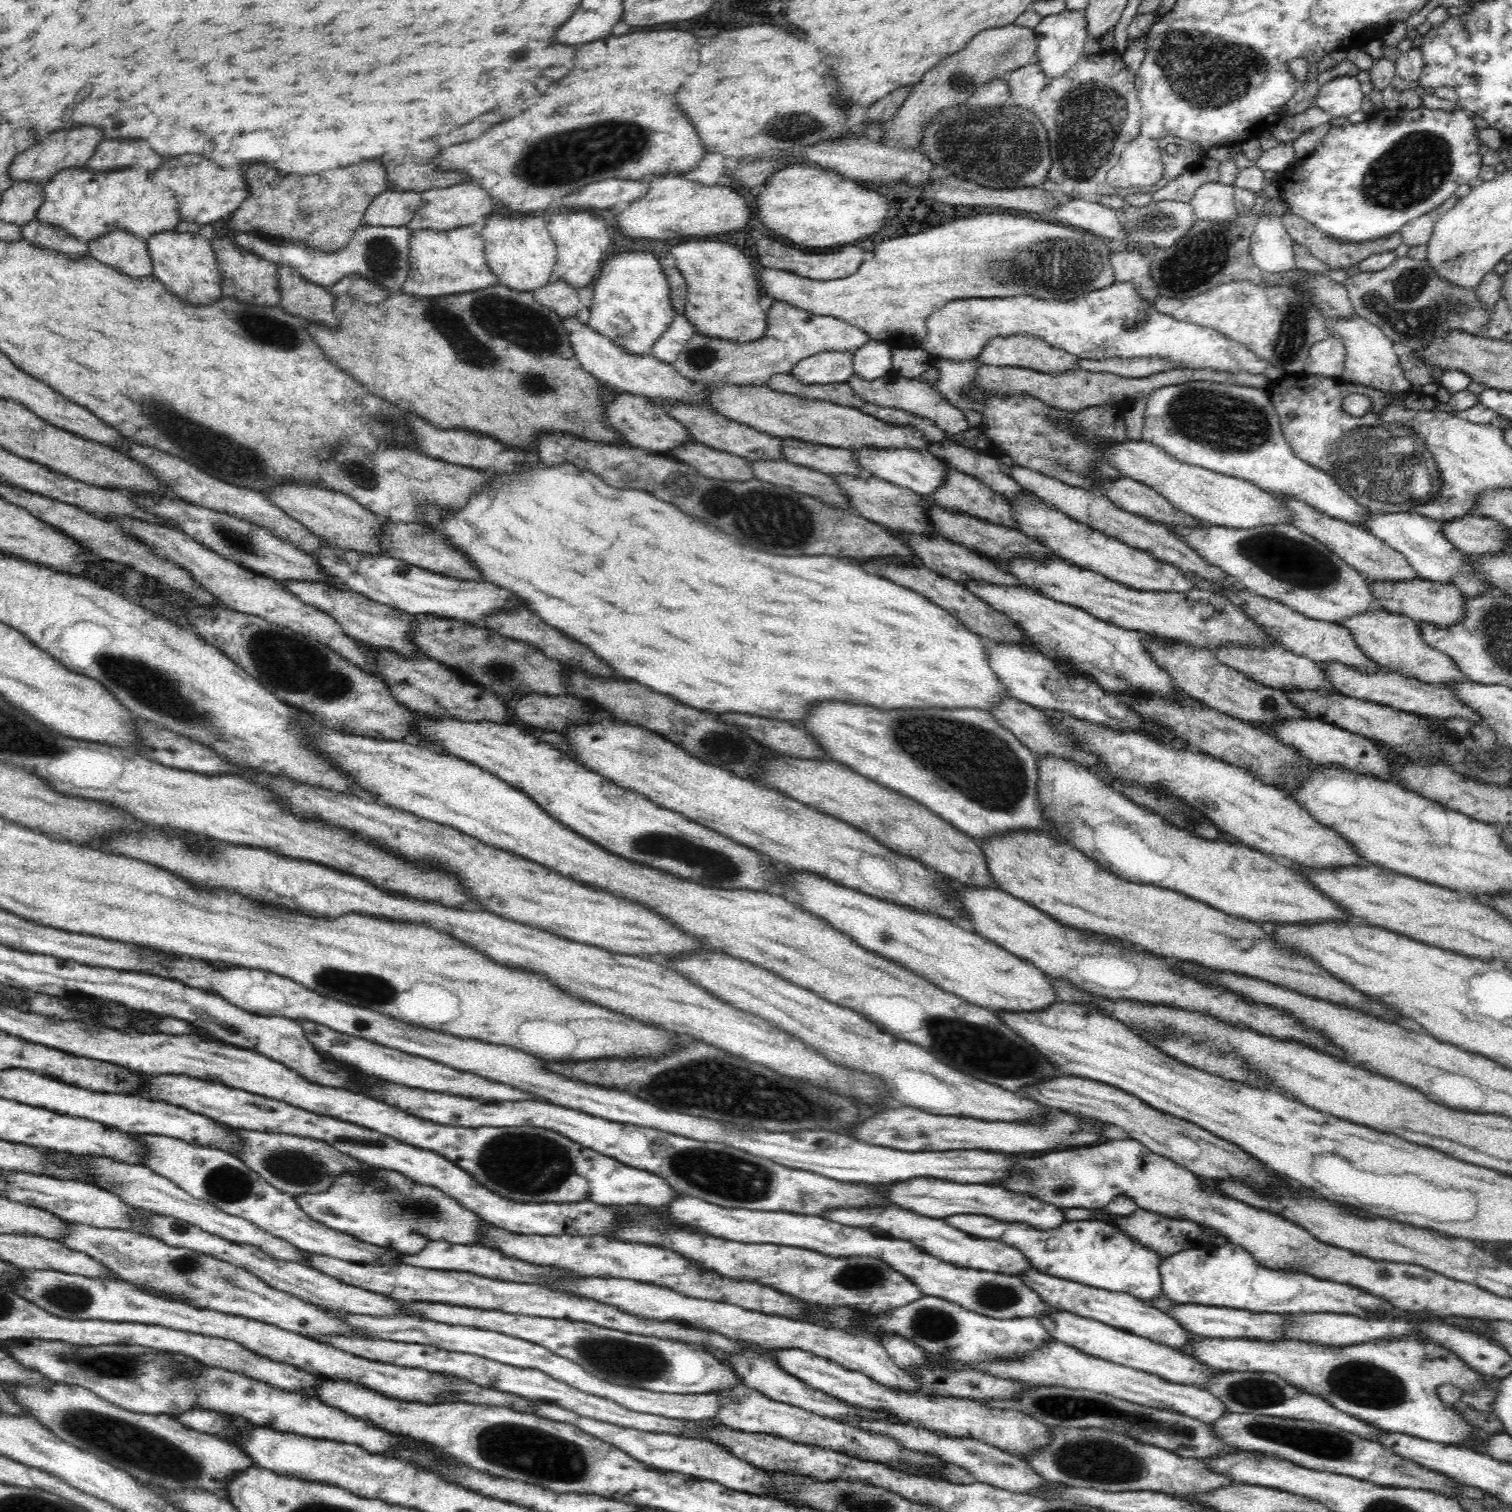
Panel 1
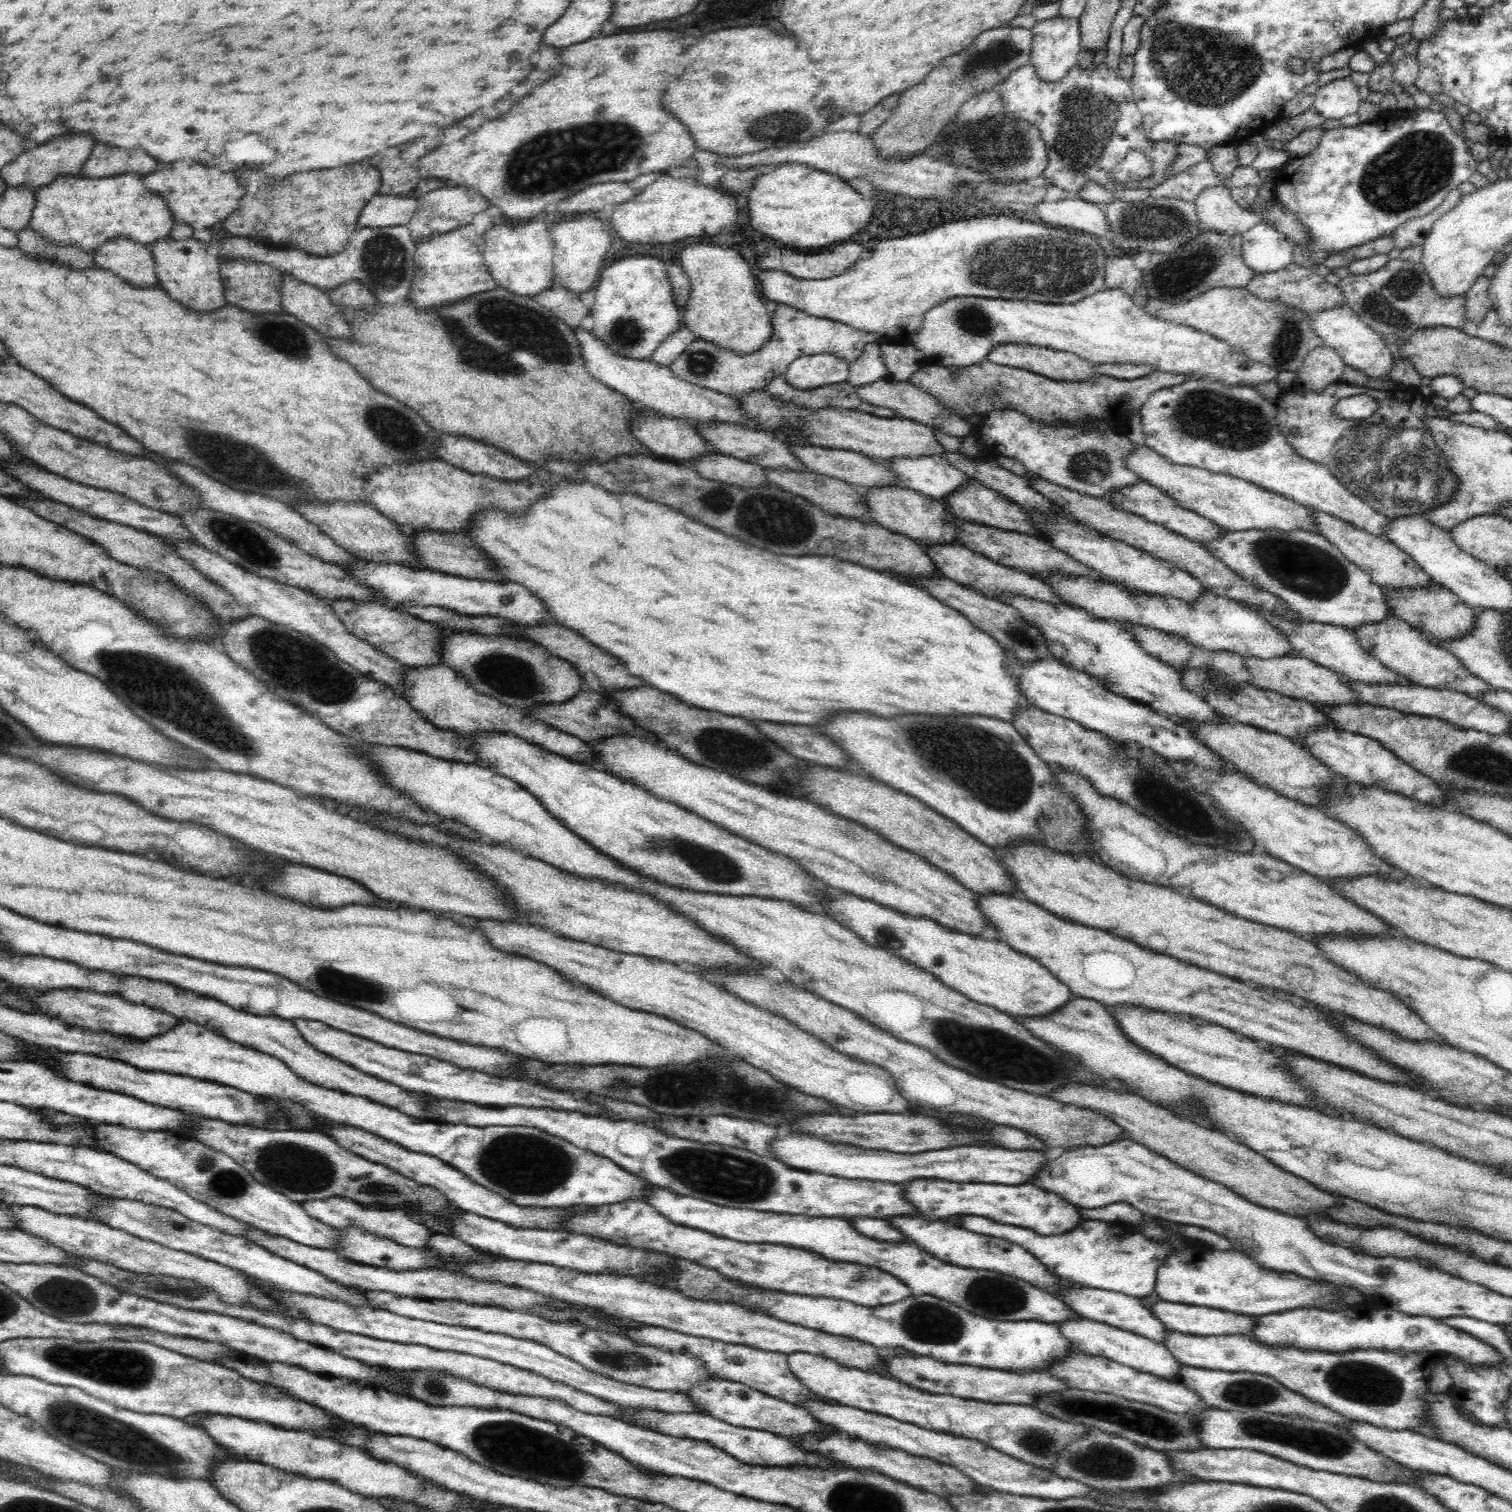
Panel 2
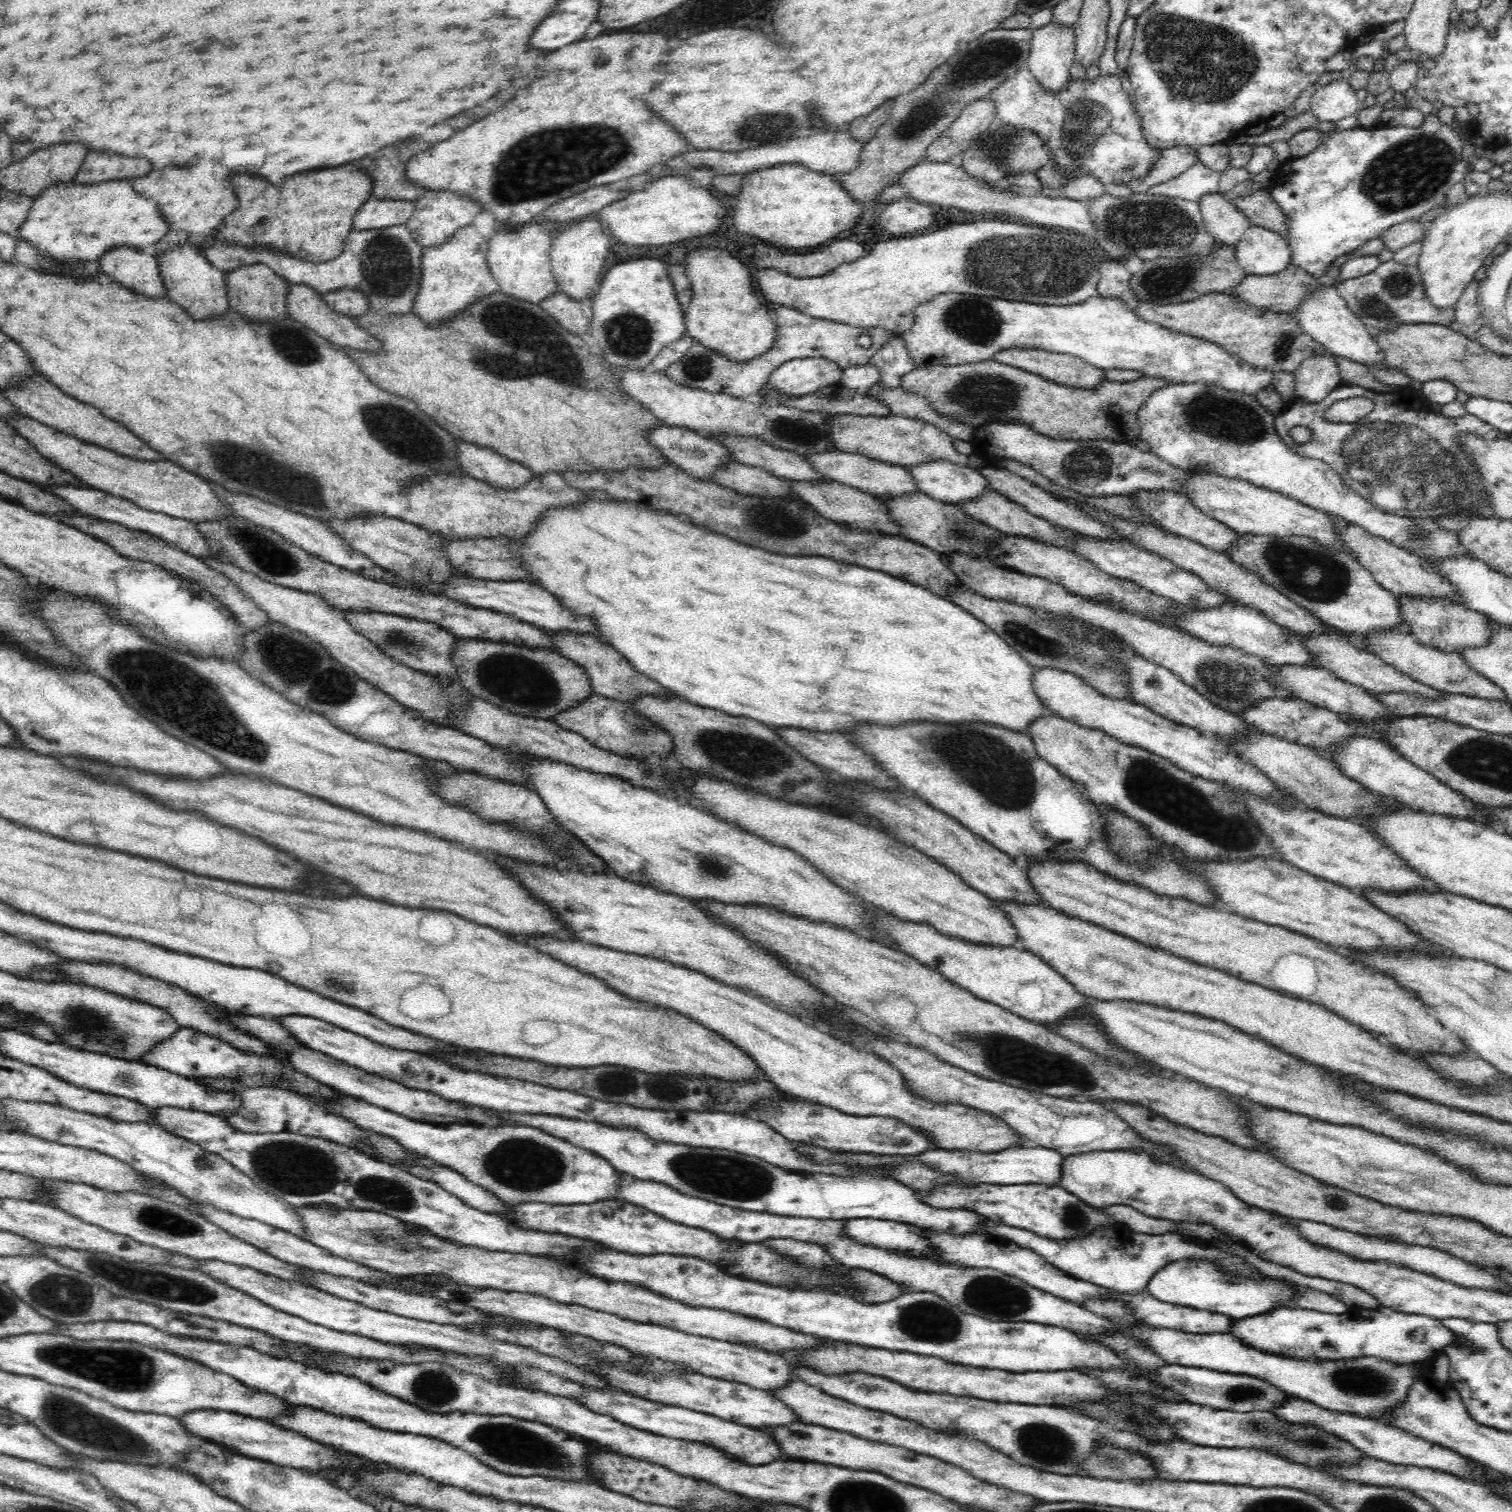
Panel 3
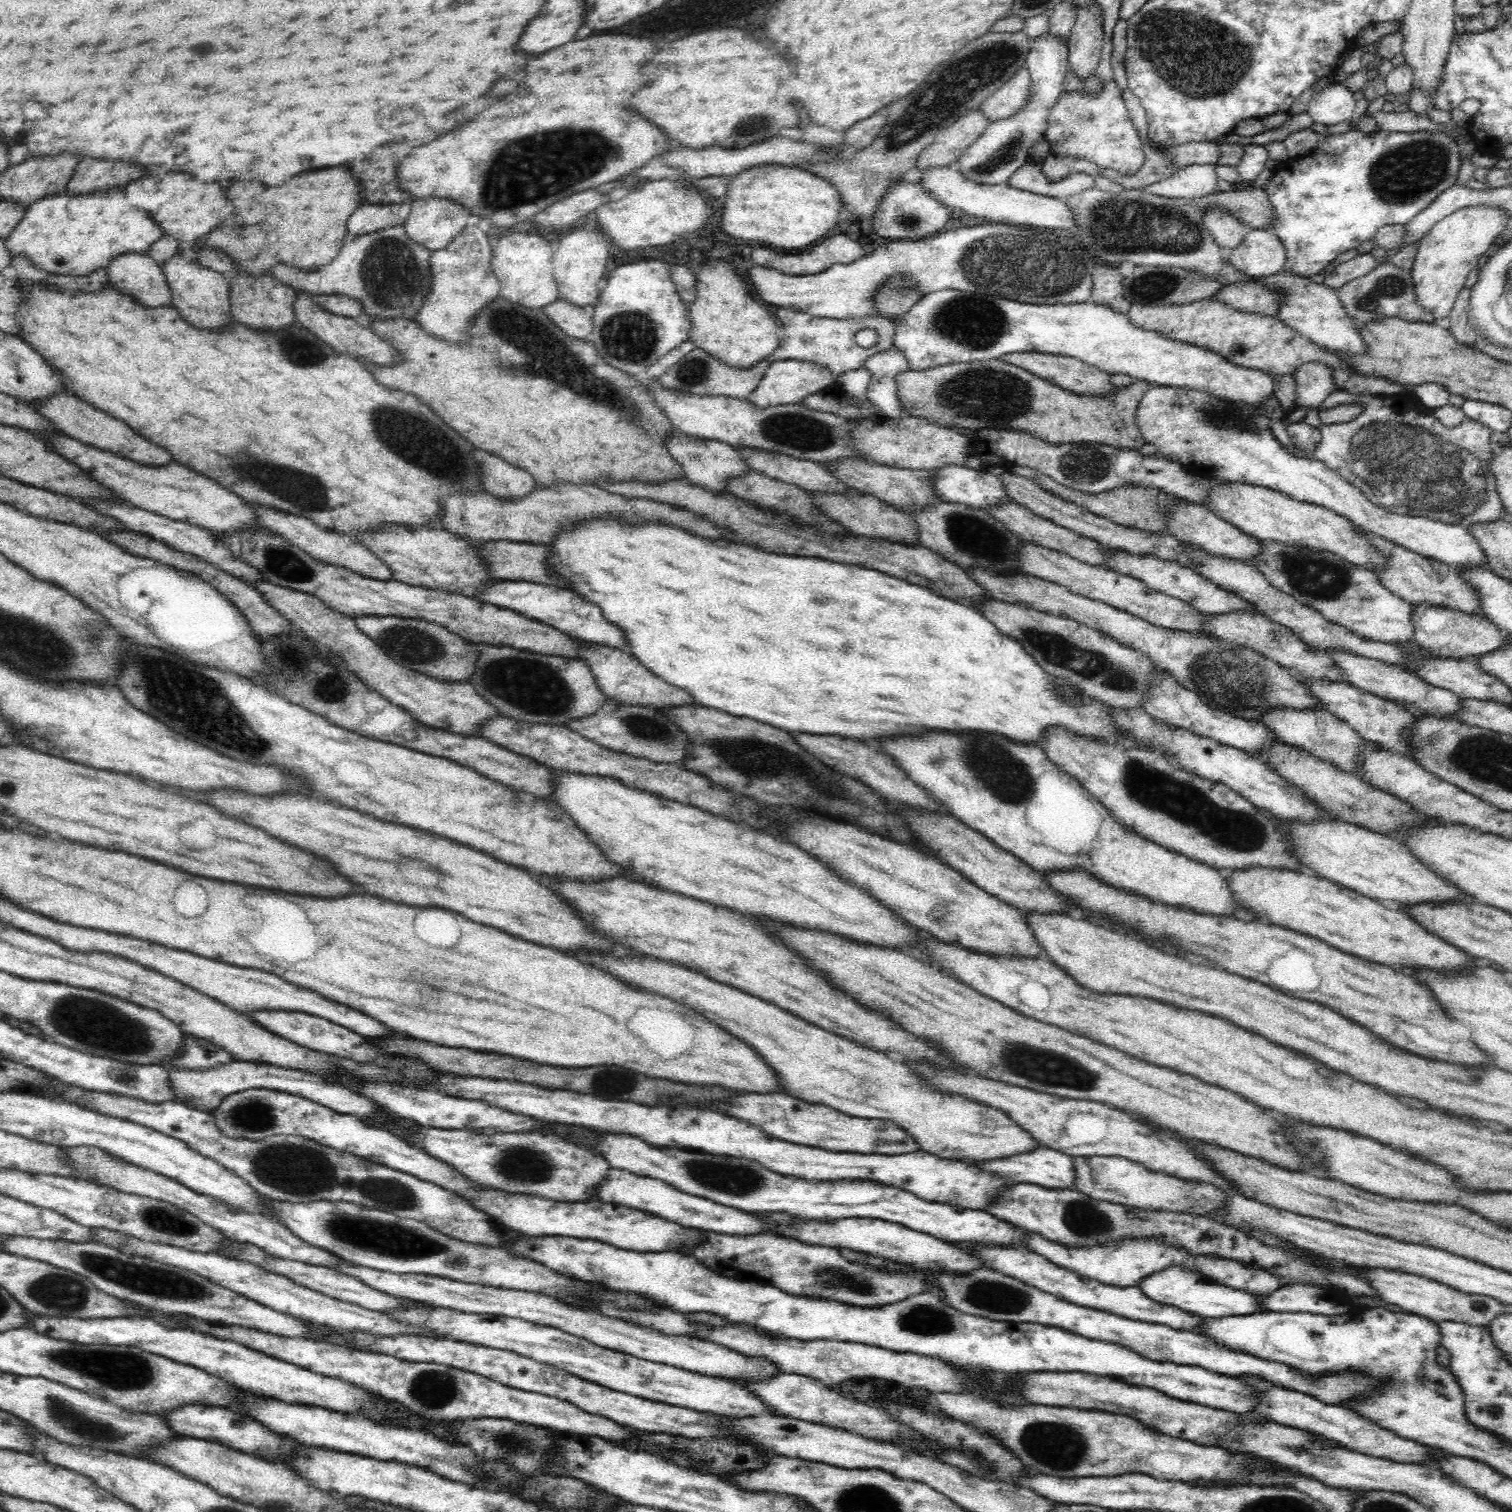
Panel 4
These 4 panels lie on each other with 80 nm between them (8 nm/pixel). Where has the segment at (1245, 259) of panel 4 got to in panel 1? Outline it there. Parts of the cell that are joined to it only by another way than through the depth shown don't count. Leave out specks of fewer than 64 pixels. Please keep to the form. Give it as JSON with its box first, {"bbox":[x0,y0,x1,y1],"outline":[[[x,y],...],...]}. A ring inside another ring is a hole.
{"bbox":[1251,213,1296,275],"outline":[[[1260,213],[1251,236],[1251,255],[1254,264],[1267,275],[1292,270],[1296,268],[1292,246],[1294,246],[1294,241],[1284,226],[1282,215]]]}

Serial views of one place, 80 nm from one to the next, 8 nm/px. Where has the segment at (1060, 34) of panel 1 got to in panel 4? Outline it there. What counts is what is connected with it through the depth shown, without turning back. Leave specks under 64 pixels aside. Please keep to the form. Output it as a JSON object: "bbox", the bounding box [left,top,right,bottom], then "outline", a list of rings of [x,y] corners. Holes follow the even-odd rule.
{"bbox":[955,30,1070,184],"outline":[[[1049,30],[1038,34],[1038,38],[1031,40],[1025,66],[1032,78],[1030,102],[1012,118],[990,123],[984,134],[957,158],[955,166],[968,180],[978,184],[1006,184],[1008,178],[1026,163],[1030,146],[1044,140],[1048,108],[1058,101],[1066,73],[1070,70],[1069,37],[1062,38]]]}

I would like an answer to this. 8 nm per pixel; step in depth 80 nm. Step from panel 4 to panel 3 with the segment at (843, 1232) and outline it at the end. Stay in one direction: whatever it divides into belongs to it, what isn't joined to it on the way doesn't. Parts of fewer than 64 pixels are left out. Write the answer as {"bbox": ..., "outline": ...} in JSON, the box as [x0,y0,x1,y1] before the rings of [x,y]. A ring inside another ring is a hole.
{"bbox":[846,1218,936,1258],"outline":[[[854,1218],[846,1222],[846,1234],[864,1246],[877,1246],[884,1250],[902,1250],[916,1256],[936,1258],[928,1240],[918,1236],[910,1226],[900,1222]]]}

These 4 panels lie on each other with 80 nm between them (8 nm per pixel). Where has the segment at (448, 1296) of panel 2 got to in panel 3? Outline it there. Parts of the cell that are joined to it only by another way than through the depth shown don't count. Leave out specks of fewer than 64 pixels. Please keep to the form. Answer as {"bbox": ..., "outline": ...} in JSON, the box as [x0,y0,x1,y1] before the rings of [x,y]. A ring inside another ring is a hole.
{"bbox":[195,1203,454,1292],"outline":[[[196,1203],[195,1205],[199,1208],[199,1212],[203,1214],[203,1217],[207,1221],[211,1221],[216,1226],[222,1228],[222,1230],[225,1230],[228,1234],[232,1234],[236,1238],[245,1240],[247,1243],[257,1246],[260,1250],[264,1250],[268,1254],[272,1254],[284,1262],[295,1264],[296,1266],[303,1267],[304,1269],[310,1269],[336,1277],[350,1278],[354,1281],[370,1284],[374,1287],[392,1287],[400,1290],[400,1292],[406,1292],[406,1289],[410,1289],[411,1291],[409,1286],[405,1286],[405,1282],[409,1280],[420,1281],[424,1287],[430,1287],[430,1289],[432,1287],[434,1287],[434,1289],[439,1289],[444,1285],[454,1283],[451,1278],[442,1274],[412,1274],[412,1276],[400,1277],[388,1274],[387,1272],[382,1272],[381,1270],[374,1270],[373,1268],[364,1266],[363,1264],[358,1264],[352,1260],[346,1260],[338,1256],[334,1256],[331,1252],[316,1246],[313,1242],[300,1239],[284,1230],[274,1229],[256,1220],[246,1220],[244,1218],[236,1217],[232,1214],[222,1212],[212,1205],[204,1203]]]}

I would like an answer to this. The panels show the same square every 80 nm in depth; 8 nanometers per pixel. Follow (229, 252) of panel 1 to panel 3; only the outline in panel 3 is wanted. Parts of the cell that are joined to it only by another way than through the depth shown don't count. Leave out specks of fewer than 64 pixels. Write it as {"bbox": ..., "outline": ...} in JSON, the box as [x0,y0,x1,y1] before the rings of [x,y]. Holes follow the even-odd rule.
{"bbox":[224,264,288,320],"outline":[[[248,264],[224,272],[224,282],[226,283],[226,297],[231,310],[239,312],[247,318],[253,320],[278,320],[284,318],[286,314],[286,288],[288,282],[278,276],[266,264]]]}

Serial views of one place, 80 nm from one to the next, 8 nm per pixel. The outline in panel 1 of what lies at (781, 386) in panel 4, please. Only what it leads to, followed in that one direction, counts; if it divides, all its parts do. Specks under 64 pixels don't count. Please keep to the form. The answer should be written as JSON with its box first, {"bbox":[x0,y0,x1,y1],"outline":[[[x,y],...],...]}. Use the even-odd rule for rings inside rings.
{"bbox":[792,351,853,384],"outline":[[[824,351],[803,358],[792,369],[792,374],[804,384],[846,383],[853,373],[852,352]]]}

